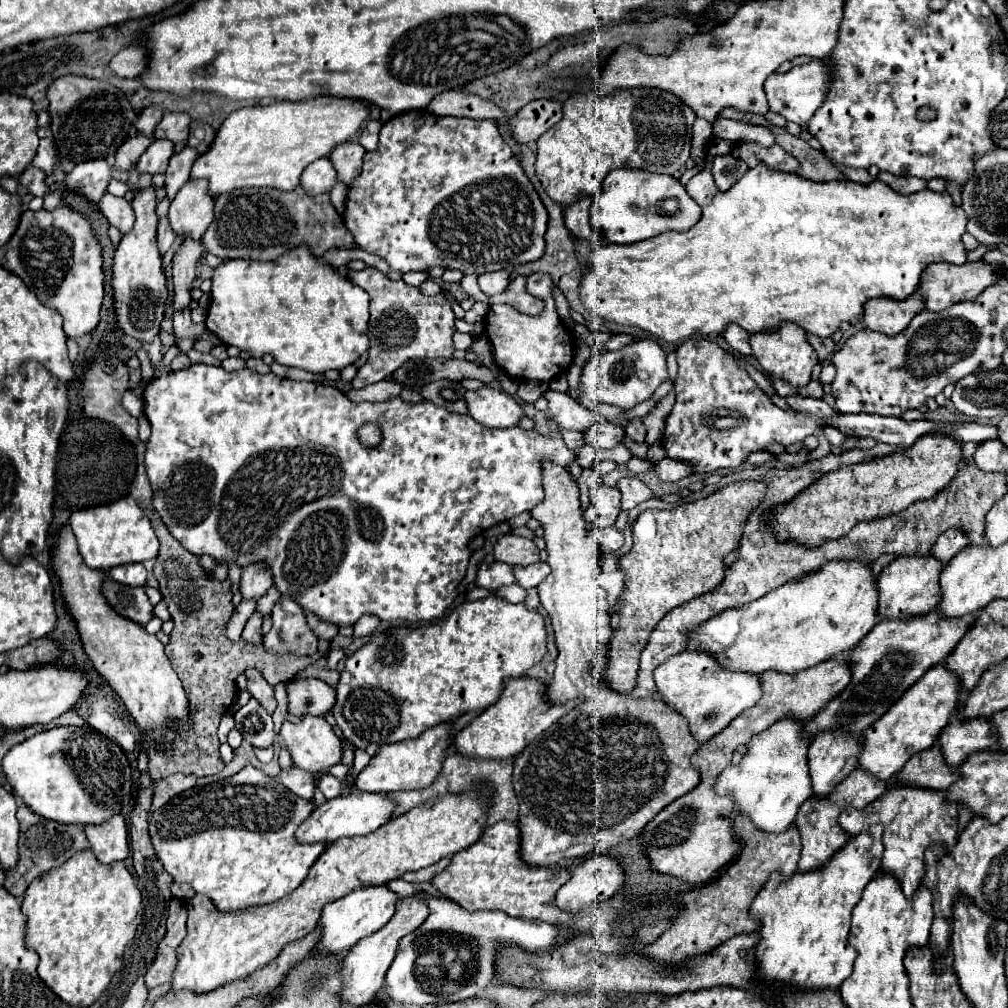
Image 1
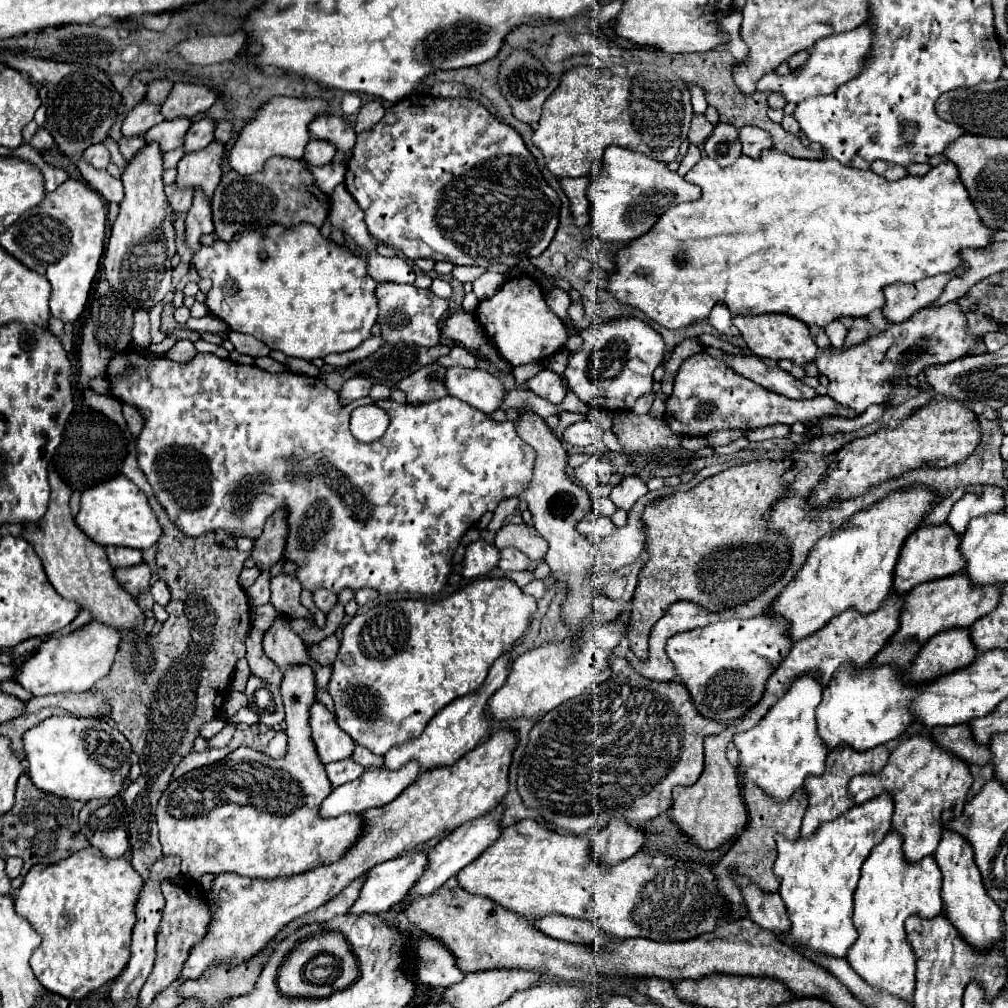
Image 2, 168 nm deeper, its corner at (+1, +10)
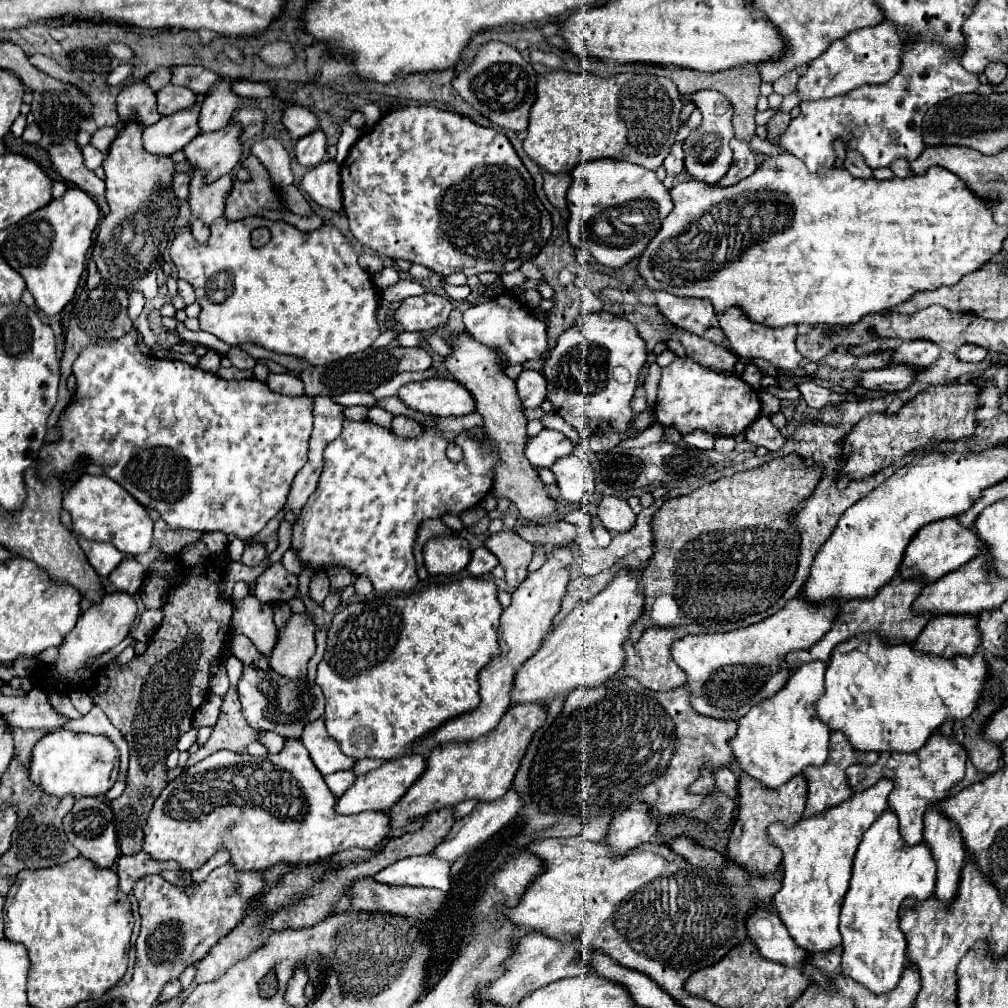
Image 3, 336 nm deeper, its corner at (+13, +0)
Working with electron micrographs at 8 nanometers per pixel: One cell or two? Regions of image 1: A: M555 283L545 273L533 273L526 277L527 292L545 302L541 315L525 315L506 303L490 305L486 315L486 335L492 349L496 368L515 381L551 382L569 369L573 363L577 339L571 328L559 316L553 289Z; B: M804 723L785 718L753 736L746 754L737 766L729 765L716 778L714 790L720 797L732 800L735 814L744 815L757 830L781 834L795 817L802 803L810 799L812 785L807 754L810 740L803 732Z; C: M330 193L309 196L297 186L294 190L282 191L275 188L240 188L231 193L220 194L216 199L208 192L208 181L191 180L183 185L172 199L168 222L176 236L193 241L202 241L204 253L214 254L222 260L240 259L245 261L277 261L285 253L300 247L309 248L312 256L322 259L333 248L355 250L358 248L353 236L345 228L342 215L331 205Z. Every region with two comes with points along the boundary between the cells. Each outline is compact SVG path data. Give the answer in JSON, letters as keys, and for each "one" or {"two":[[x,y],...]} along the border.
{"A":"one","B":"one","C":{"two":[[214,199],[213,217],[204,231],[202,240]]}}

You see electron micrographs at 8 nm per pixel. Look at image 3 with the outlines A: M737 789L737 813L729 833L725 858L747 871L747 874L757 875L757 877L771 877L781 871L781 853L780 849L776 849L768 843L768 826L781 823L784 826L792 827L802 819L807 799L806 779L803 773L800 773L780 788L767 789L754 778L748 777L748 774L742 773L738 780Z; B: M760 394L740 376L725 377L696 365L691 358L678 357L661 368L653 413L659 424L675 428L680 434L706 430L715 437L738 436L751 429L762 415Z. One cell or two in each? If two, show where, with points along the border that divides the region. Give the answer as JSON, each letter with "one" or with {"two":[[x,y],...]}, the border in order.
{"A":"one","B":"one"}

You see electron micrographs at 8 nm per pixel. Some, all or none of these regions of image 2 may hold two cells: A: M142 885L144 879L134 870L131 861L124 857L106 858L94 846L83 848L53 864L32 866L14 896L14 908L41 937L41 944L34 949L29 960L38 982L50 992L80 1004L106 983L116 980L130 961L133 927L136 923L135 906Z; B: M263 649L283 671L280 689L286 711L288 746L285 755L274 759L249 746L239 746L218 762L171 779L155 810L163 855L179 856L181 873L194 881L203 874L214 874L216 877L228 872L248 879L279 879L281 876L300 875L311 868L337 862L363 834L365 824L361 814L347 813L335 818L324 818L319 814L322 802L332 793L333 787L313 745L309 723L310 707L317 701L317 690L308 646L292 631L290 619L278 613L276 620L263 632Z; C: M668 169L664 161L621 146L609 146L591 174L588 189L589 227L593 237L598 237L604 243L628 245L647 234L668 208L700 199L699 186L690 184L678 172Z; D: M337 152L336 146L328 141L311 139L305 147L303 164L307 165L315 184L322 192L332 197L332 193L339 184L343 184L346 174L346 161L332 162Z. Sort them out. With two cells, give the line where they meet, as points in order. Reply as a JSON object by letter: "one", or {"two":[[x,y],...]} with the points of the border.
{"A":"one","B":{"two":[[309,665],[307,663],[297,663],[283,671]]},"C":"one","D":{"two":[[303,161],[313,165],[331,162]]}}

